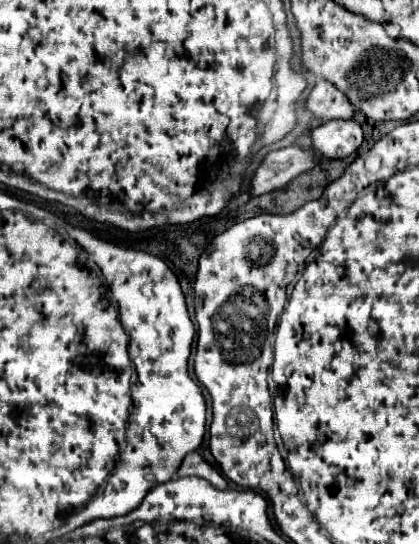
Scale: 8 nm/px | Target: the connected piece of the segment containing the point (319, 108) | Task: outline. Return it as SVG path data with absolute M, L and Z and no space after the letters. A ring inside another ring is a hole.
M320 79L316 83L316 87L312 89L310 97L306 99L306 107L314 115L322 117L324 121L330 121L330 119L352 119L354 113L356 113L354 105L348 101L348 97L336 85L332 85L326 79Z

